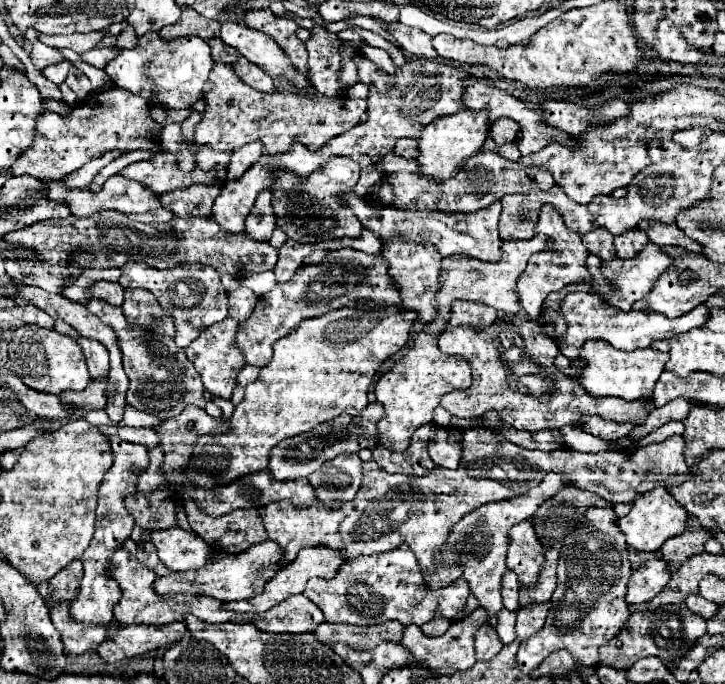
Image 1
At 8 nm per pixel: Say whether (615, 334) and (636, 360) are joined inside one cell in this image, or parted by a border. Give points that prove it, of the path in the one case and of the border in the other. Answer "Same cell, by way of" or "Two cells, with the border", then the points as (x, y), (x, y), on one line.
Two cells, with the border (579, 357), (584, 344), (589, 343), (590, 340), (605, 340), (607, 343), (612, 344), (614, 348), (623, 351), (651, 347)

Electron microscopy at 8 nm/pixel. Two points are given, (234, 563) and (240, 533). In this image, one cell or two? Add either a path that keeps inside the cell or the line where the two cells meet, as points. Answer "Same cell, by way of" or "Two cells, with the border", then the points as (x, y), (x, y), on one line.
Two cells, with the border (217, 553), (225, 552), (226, 554), (239, 554), (240, 552), (249, 550), (252, 546), (261, 544), (262, 542), (266, 542), (266, 540), (269, 539)

